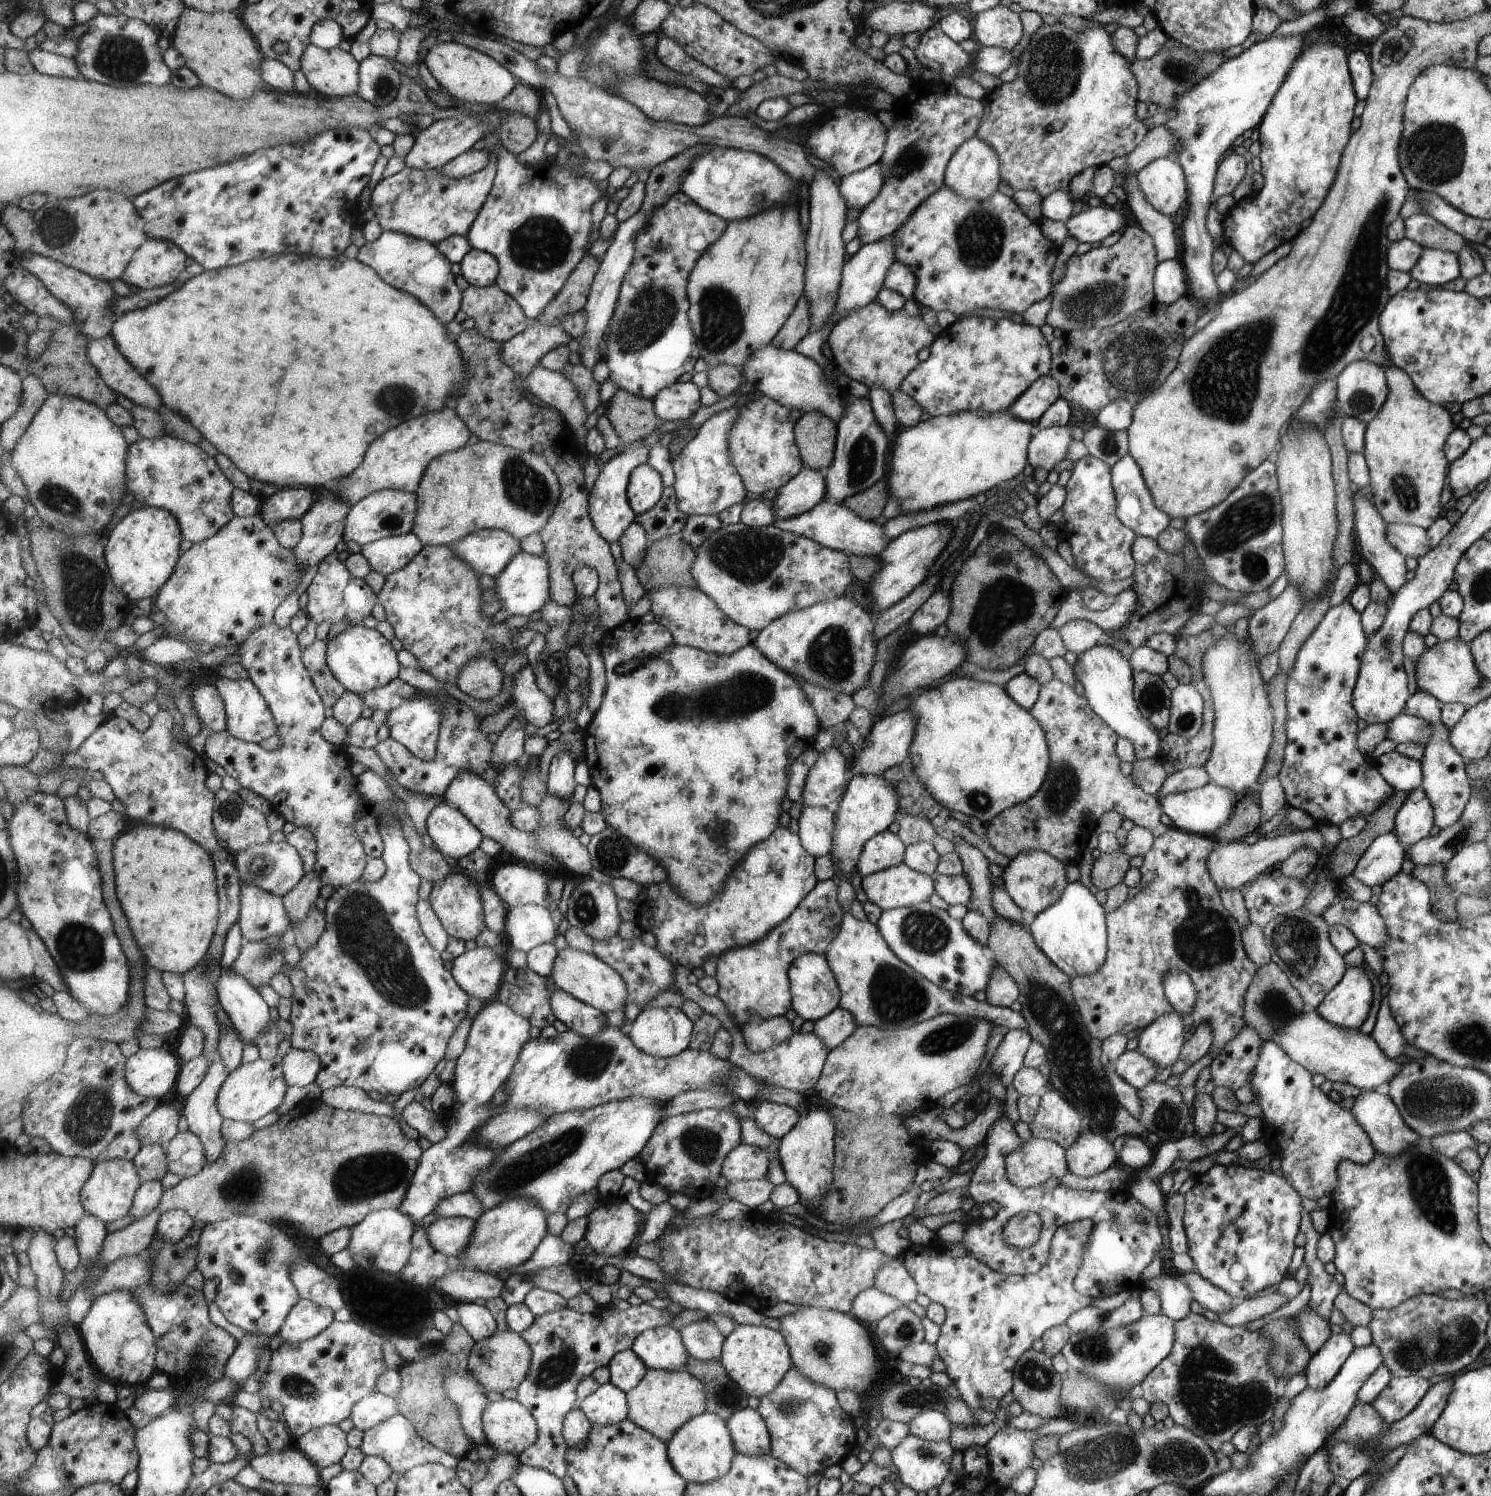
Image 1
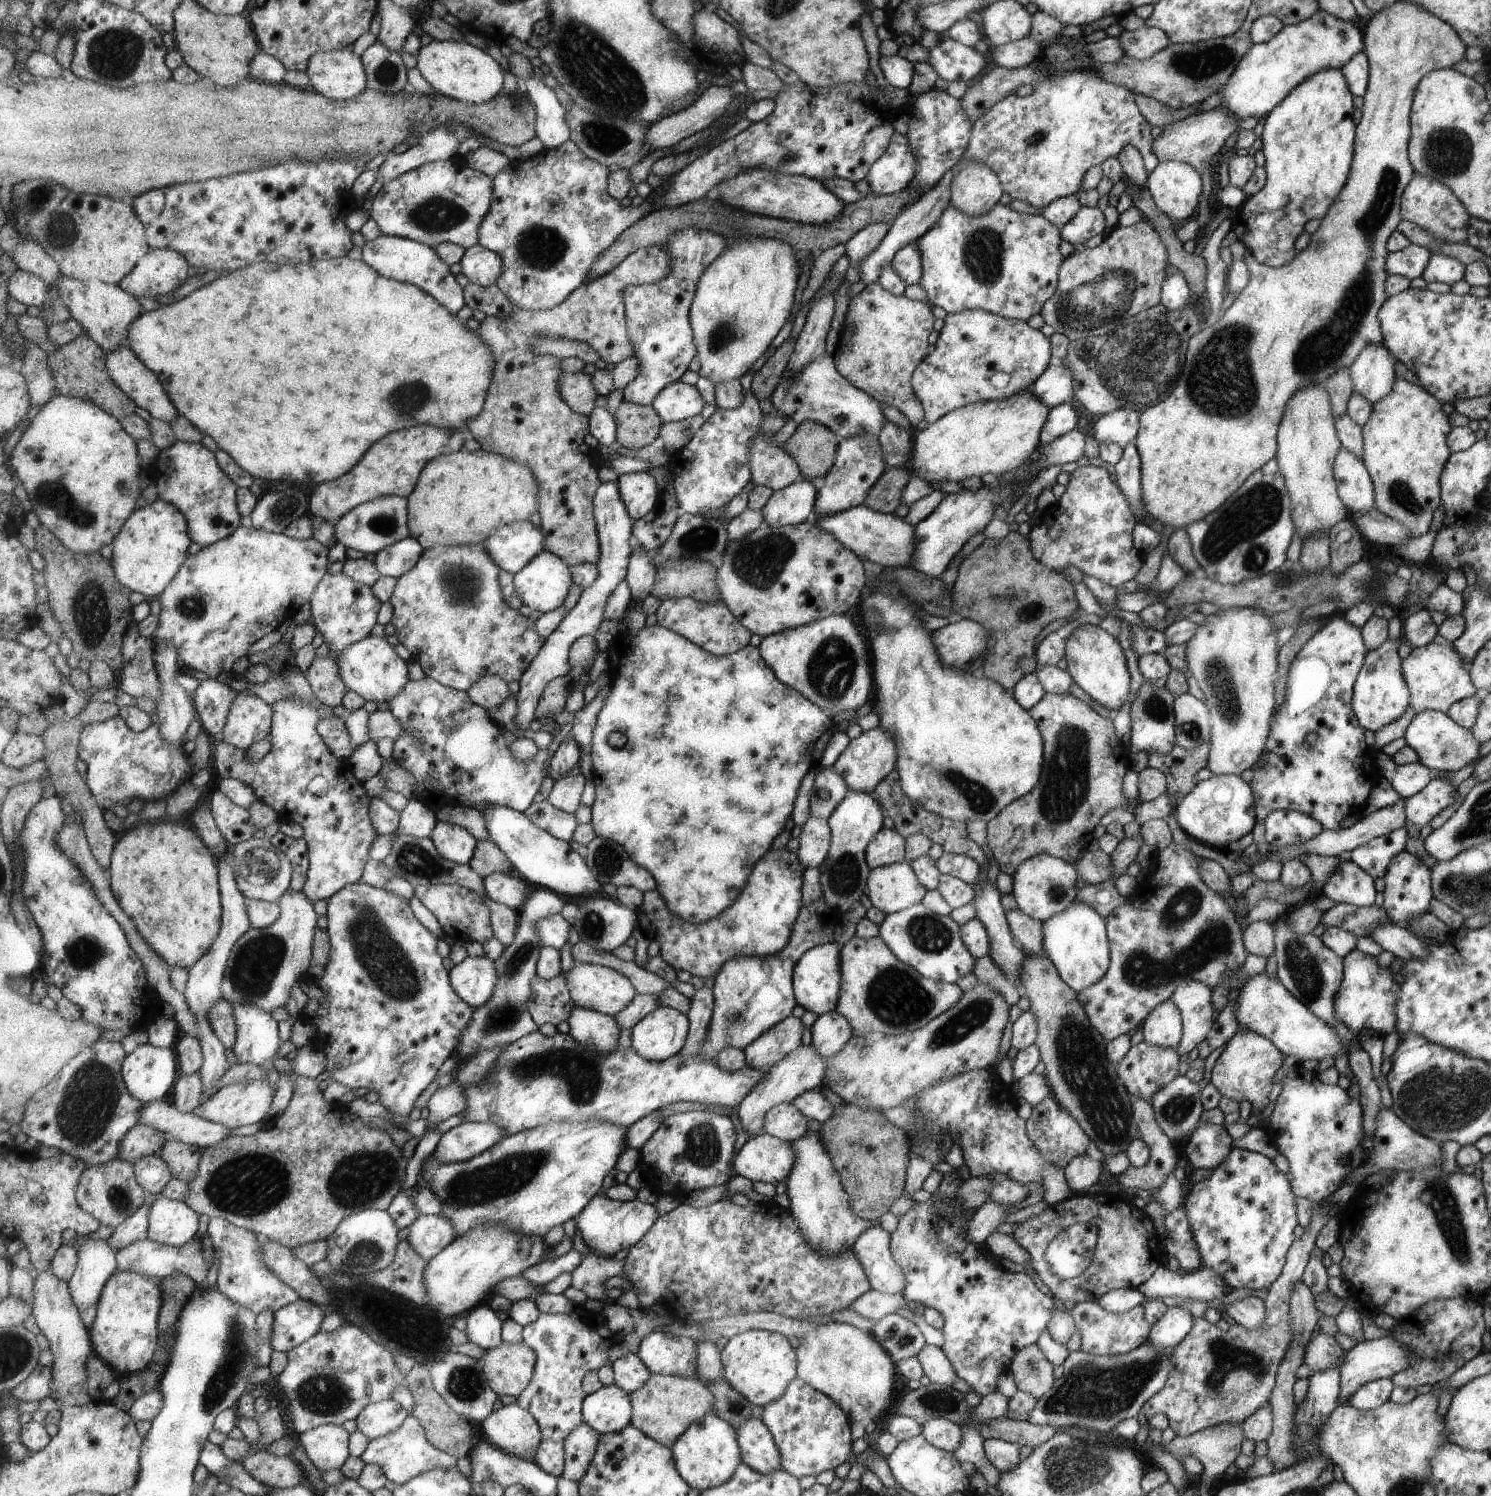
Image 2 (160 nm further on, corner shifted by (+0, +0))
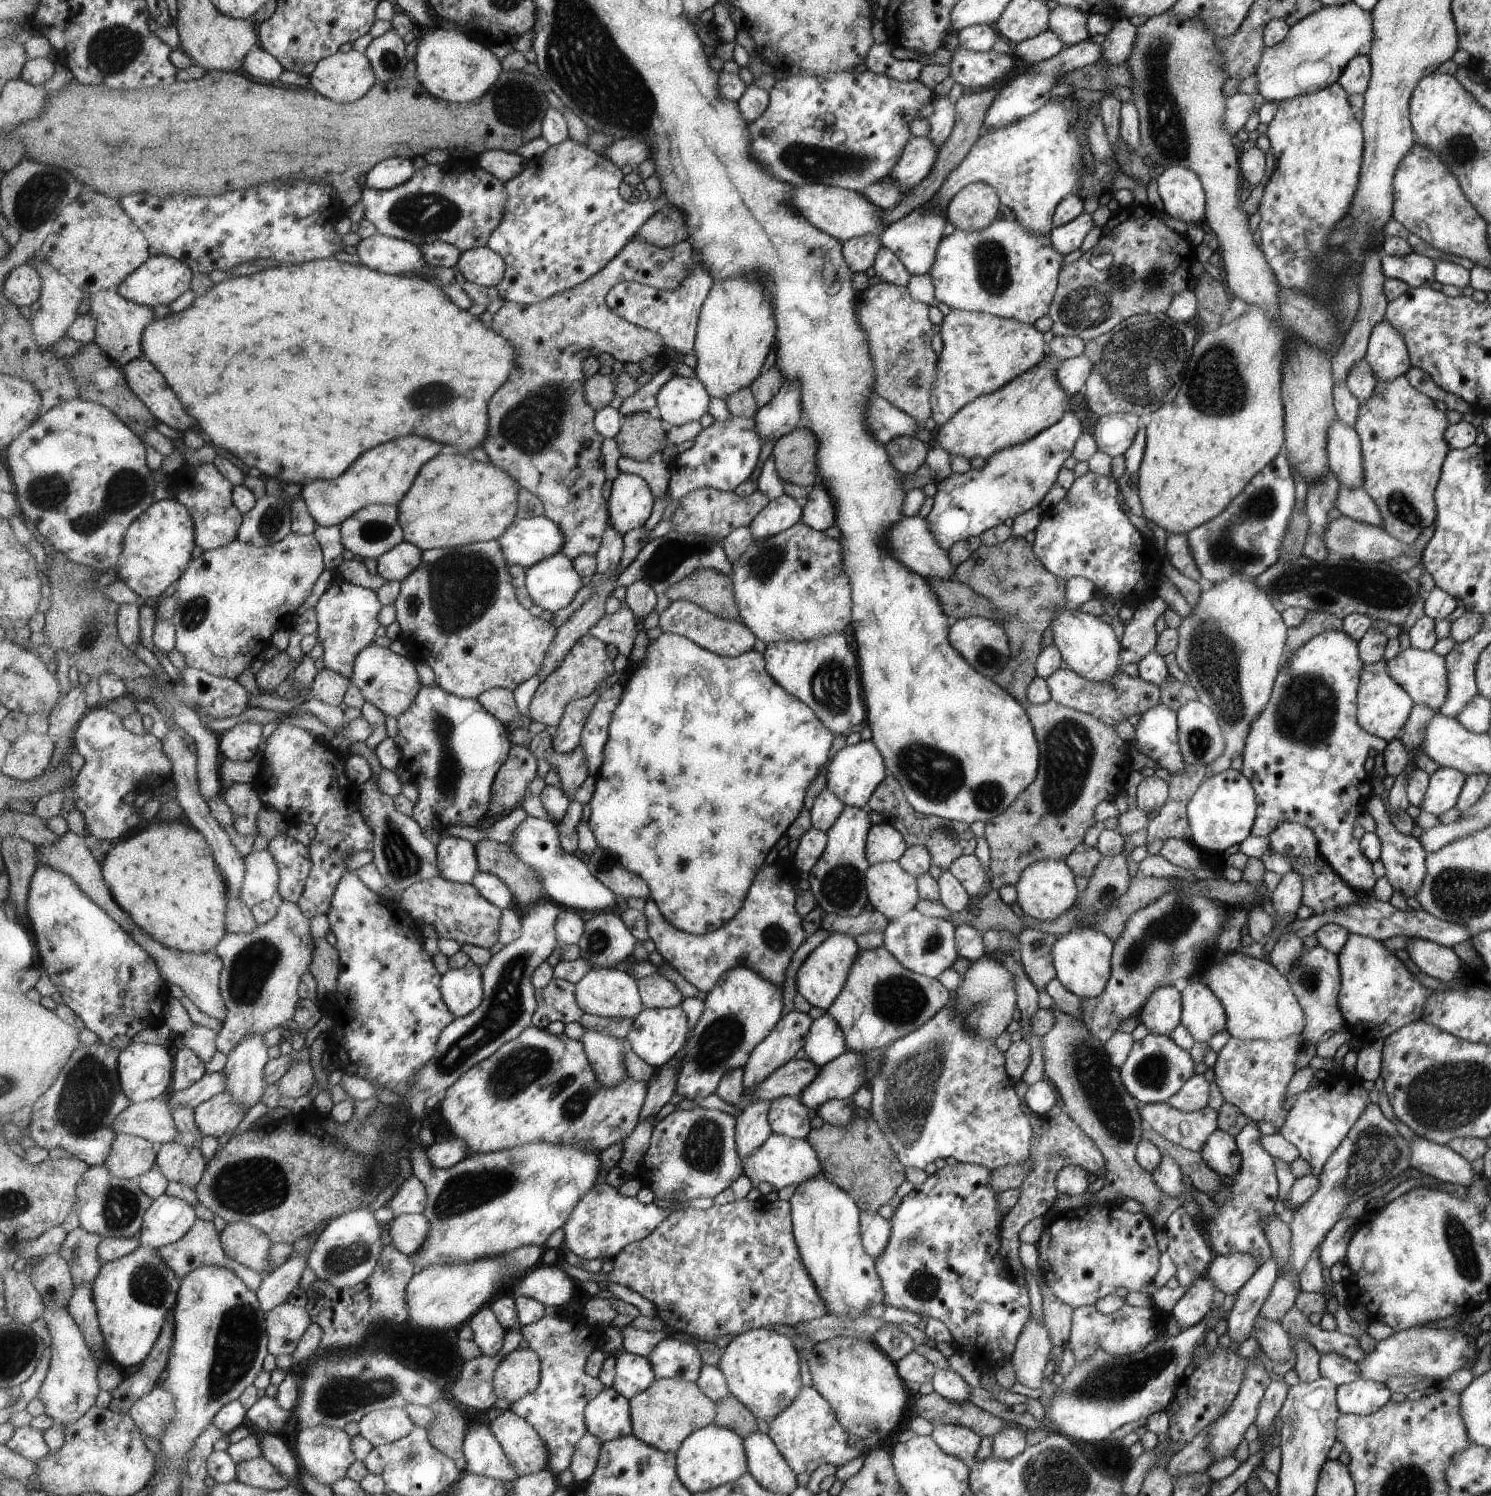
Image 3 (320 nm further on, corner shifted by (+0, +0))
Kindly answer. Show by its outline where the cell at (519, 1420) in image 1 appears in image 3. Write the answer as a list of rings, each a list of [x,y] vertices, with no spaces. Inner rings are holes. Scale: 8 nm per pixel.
[[[511,1408],[503,1410],[491,1426],[521,1477],[548,1468],[550,1453],[541,1433]]]

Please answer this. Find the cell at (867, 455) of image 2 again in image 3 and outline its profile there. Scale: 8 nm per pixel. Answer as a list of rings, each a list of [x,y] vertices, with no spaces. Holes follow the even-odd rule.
[[[818,481],[806,496],[806,504],[802,509],[801,521],[804,525],[815,531],[824,531],[827,527],[833,526],[835,520],[835,504],[825,490],[826,486]]]

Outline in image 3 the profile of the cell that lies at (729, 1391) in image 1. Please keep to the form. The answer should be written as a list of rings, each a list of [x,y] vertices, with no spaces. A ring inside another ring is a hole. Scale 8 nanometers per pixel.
[[[733,1394],[717,1405],[718,1415],[714,1422],[716,1425],[730,1428],[743,1438],[747,1438],[759,1430],[754,1412],[750,1412],[750,1408],[747,1408],[747,1405],[744,1405]]]

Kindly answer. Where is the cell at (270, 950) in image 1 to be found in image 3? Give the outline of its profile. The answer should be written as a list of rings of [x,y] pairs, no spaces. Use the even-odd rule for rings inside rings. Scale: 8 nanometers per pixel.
[[[298,903],[278,904],[278,915],[250,933],[227,933],[214,948],[224,960],[220,987],[228,1017],[217,1037],[218,1050],[226,1056],[249,1035],[267,1034],[294,1018],[300,1001],[298,991],[302,976],[310,970],[316,940],[311,935],[312,919],[305,916]]]

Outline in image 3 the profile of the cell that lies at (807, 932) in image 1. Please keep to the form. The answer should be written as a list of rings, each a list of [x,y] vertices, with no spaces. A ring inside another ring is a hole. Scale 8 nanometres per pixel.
[[[746,966],[732,968],[725,972],[718,980],[717,986],[707,994],[706,1007],[699,1019],[698,1025],[690,1031],[686,1044],[686,1051],[680,1075],[677,1081],[677,1094],[682,1094],[687,1099],[707,1098],[709,1094],[716,1093],[722,1078],[736,1068],[744,1068],[749,1062],[752,1052],[774,1031],[777,1023],[783,1016],[782,985],[765,978],[761,973]]]

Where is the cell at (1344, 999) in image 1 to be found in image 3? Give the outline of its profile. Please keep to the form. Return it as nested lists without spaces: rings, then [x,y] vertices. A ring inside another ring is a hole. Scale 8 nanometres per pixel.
[[[1349,933],[1341,945],[1338,967],[1341,973],[1337,1003],[1347,1029],[1359,1044],[1387,1038],[1403,1025],[1421,1018],[1427,997],[1432,993],[1417,984],[1417,978],[1379,940]]]

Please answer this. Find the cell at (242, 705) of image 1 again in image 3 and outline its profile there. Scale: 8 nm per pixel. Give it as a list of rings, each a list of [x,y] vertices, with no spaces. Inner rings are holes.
[[[245,721],[220,734],[220,752],[223,758],[251,760],[263,742],[263,725]]]

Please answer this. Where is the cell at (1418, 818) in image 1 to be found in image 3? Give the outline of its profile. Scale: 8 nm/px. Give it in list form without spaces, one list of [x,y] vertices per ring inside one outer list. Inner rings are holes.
[[[1439,767],[1435,772],[1429,774],[1429,786],[1418,808],[1437,817],[1454,806],[1465,782],[1466,775],[1460,770]]]

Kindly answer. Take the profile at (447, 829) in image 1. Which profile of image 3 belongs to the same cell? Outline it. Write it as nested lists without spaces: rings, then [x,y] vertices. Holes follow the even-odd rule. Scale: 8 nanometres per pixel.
[[[459,838],[441,840],[437,847],[436,866],[440,876],[454,883],[472,883],[479,873],[475,844]]]

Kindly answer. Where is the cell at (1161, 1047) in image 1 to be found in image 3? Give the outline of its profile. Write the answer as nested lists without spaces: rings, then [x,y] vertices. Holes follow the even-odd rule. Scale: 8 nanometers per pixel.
[[[1173,985],[1154,988],[1139,1010],[1137,1019],[1149,1033],[1167,1035],[1179,1022],[1182,1014],[1182,993]]]

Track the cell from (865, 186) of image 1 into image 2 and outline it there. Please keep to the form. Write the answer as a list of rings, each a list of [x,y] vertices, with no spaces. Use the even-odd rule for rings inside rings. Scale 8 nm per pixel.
[[[897,138],[897,142],[891,142],[866,174],[869,192],[873,195],[890,195],[903,190],[915,174],[915,160],[908,140]]]

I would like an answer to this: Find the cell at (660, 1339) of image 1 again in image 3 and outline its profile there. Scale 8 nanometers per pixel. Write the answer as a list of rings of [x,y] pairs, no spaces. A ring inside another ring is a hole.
[[[665,1338],[649,1356],[658,1377],[679,1377],[697,1381],[703,1370],[703,1358],[693,1341],[681,1342],[677,1338]]]

